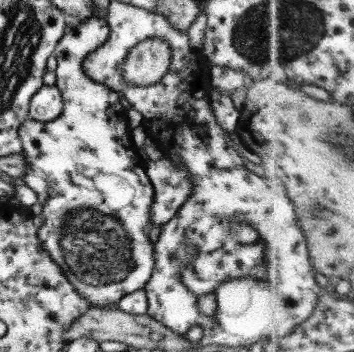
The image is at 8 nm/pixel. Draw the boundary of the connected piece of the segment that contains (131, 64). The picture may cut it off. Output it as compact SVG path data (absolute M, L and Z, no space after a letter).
M145 38L127 50L121 64L121 79L133 86L149 86L159 82L170 64L171 49L165 40Z

